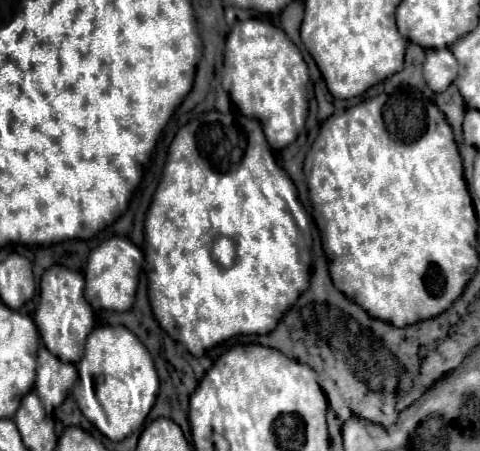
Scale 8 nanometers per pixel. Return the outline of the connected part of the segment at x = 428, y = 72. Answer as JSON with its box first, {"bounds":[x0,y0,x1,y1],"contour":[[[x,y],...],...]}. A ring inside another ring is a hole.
{"bounds":[423,49,457,93],"contour":[[[427,49],[423,77],[435,93],[445,91],[457,77],[457,61],[453,53],[449,49]]]}

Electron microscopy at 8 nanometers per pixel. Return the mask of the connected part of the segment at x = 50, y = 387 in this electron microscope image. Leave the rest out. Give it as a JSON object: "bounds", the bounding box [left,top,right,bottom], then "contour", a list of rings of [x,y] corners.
{"bounds":[35,345,77,413],"contour":[[[43,345],[39,347],[37,357],[37,381],[35,393],[39,395],[47,413],[63,403],[69,389],[77,379],[77,367],[71,363],[59,361],[53,353],[49,353]]]}

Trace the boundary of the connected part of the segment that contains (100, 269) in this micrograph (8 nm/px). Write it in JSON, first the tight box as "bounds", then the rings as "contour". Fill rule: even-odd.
{"bounds":[85,237,143,311],"contour":[[[111,237],[103,241],[89,253],[85,269],[85,299],[93,309],[127,311],[133,305],[137,291],[139,267],[143,263],[143,253],[125,237]]]}

